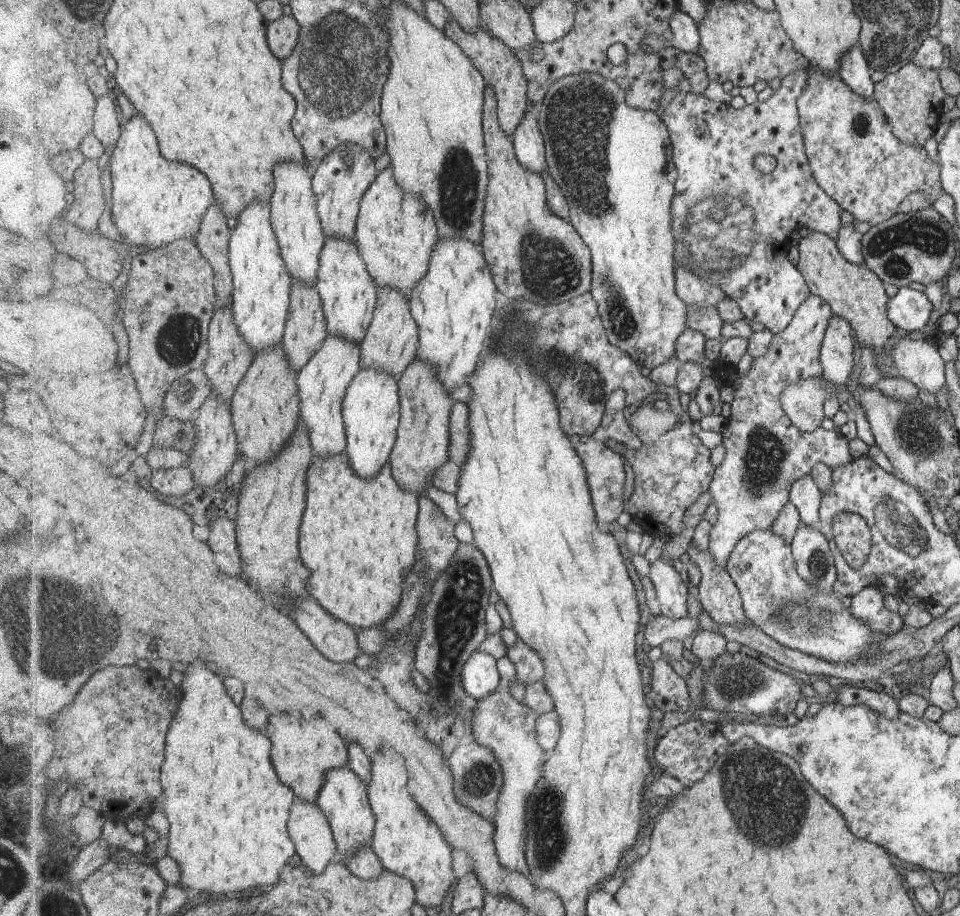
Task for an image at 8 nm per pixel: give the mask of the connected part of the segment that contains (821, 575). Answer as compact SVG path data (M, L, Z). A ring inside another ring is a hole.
M801 524L792 542L798 573L814 587L832 591L837 582L835 558L825 534L818 529Z

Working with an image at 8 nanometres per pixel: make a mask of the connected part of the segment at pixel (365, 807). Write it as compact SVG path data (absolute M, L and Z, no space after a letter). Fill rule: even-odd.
M343 766L329 770L318 794L317 803L332 826L339 850L339 860L347 860L365 845L371 845L376 829L376 815L370 803L367 784L351 768Z

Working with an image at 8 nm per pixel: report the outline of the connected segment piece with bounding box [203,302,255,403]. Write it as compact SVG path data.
M233 302L228 307L216 309L209 324L209 356L204 371L211 379L215 391L224 401L231 402L241 380L248 373L249 367L255 360L252 346L244 339L234 317Z

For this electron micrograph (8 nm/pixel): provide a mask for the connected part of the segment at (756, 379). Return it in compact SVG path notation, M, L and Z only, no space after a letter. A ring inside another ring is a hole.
M811 294L797 310L788 328L774 335L769 352L754 361L746 375L719 363L719 367L729 370L724 376L735 395L731 402L730 421L723 432L725 459L717 467L710 486L720 515L713 524L709 550L722 567L727 568L729 557L742 538L753 531L773 526L790 501L793 483L811 473L817 463L828 464L834 469L853 460L845 435L822 427L812 432L801 432L781 406L781 394L791 382L818 378L825 388L833 390L829 400L823 404L823 416L831 418L838 410L838 394L845 386L837 386L824 378L821 360L822 344L833 315L832 306L824 298Z

